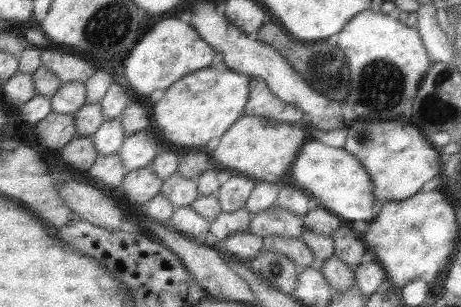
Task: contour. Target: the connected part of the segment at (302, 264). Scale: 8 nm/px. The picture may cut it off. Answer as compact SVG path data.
M270 235L262 238L262 249L288 257L297 266L297 273L299 274L306 268L316 265L313 252L300 238L293 239L292 237Z

